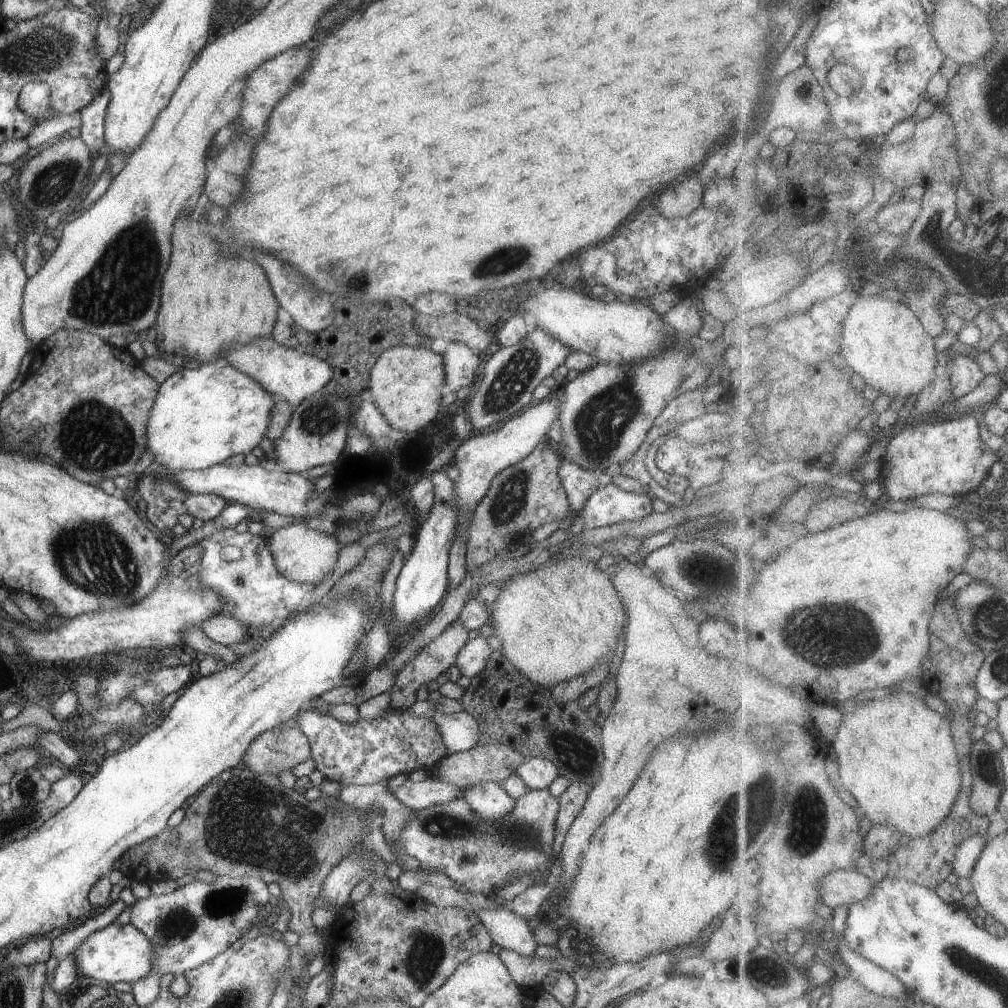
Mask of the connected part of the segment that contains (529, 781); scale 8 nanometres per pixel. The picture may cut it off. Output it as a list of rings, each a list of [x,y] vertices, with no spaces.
[[[527,757],[516,775],[529,789],[548,789],[548,786],[559,776],[558,767],[549,759],[540,757]]]

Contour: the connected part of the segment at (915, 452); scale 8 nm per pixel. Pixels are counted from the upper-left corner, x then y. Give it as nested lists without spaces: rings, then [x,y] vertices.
[[[966,413],[958,420],[950,420],[942,423],[926,422],[925,418],[913,418],[906,424],[903,432],[897,434],[887,446],[887,454],[881,466],[881,483],[883,490],[886,490],[894,500],[912,500],[920,498],[925,494],[946,494],[958,496],[977,491],[982,487],[984,480],[990,476],[990,470],[996,462],[1000,461],[998,451],[992,450],[986,445],[982,438],[982,428],[976,414]]]

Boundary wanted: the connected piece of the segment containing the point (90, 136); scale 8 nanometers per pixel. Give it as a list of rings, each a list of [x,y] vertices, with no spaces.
[[[102,89],[102,92],[93,96],[93,99],[79,112],[80,138],[95,157],[105,145],[105,114],[109,100],[109,90]]]

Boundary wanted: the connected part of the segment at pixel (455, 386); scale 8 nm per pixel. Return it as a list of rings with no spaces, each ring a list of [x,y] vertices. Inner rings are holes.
[[[456,341],[449,342],[442,356],[446,391],[457,392],[464,386],[472,386],[476,370],[482,364],[482,356]]]

